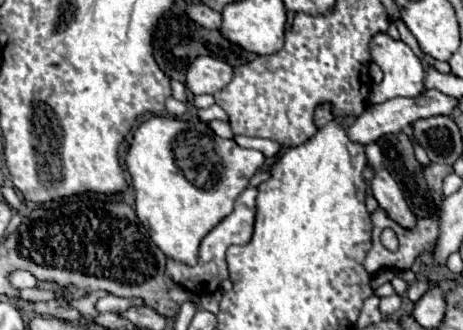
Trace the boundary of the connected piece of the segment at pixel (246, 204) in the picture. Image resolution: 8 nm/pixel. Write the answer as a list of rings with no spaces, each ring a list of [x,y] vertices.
[[[251,186],[247,188],[235,202],[235,210],[233,214],[229,214],[225,220],[221,220],[201,242],[201,248],[199,248],[199,262],[195,266],[185,266],[181,262],[175,262],[175,260],[167,260],[167,272],[169,272],[169,278],[181,286],[185,286],[189,292],[193,294],[211,294],[215,292],[221,282],[225,278],[229,278],[229,272],[227,272],[227,262],[225,262],[225,252],[229,246],[233,244],[247,244],[253,236],[253,224],[255,224],[255,198],[257,198],[257,188]]]

